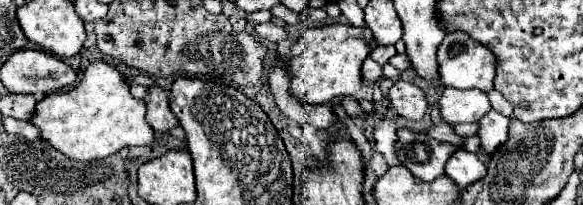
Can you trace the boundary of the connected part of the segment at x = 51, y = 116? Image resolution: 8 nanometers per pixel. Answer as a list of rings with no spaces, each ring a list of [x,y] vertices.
[[[91,62],[77,86],[37,102],[31,122],[39,126],[43,140],[71,160],[107,158],[125,146],[151,146],[155,142],[155,132],[145,122],[145,102],[131,96],[127,78],[107,62]]]

